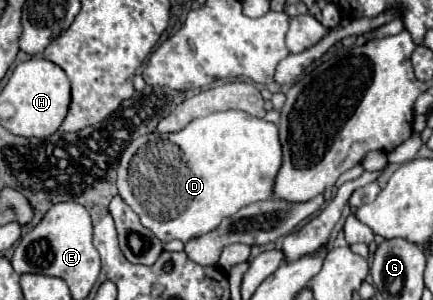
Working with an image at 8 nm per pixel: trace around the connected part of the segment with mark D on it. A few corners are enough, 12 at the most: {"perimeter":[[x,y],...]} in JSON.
{"perimeter":[[231,109],[135,139],[123,201],[187,243],[271,199],[277,125]]}

